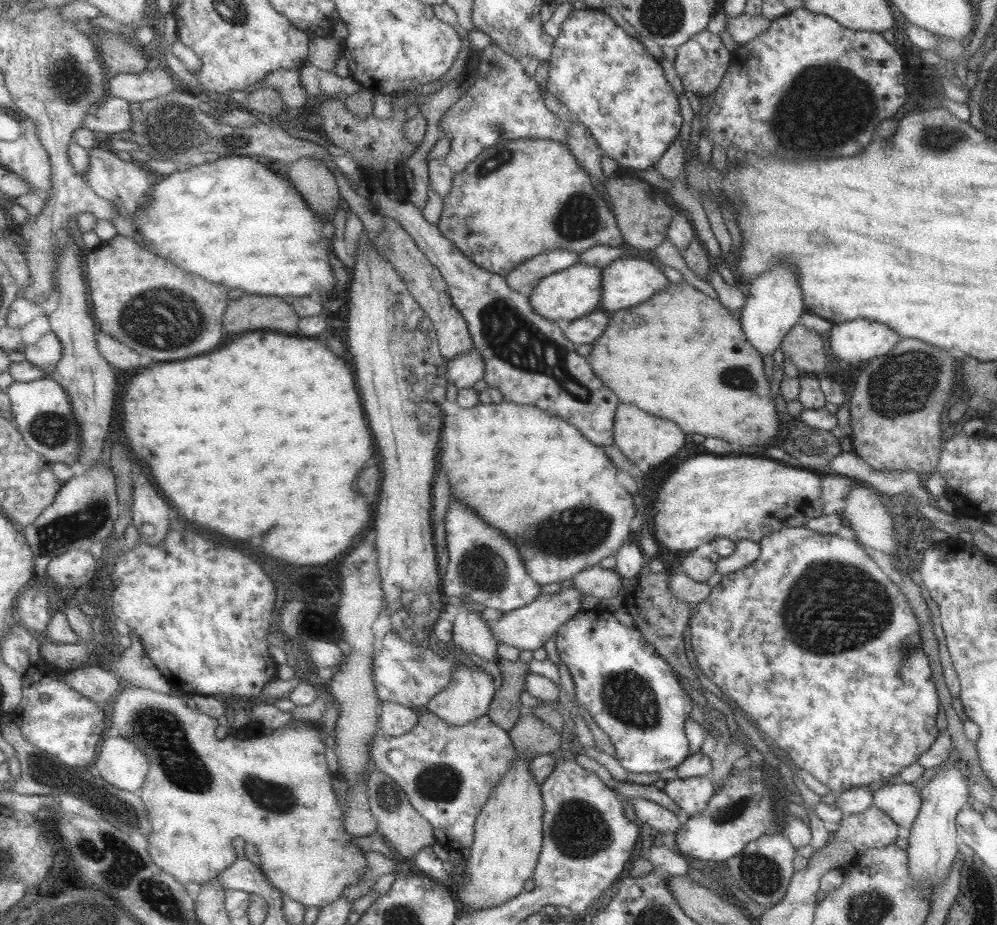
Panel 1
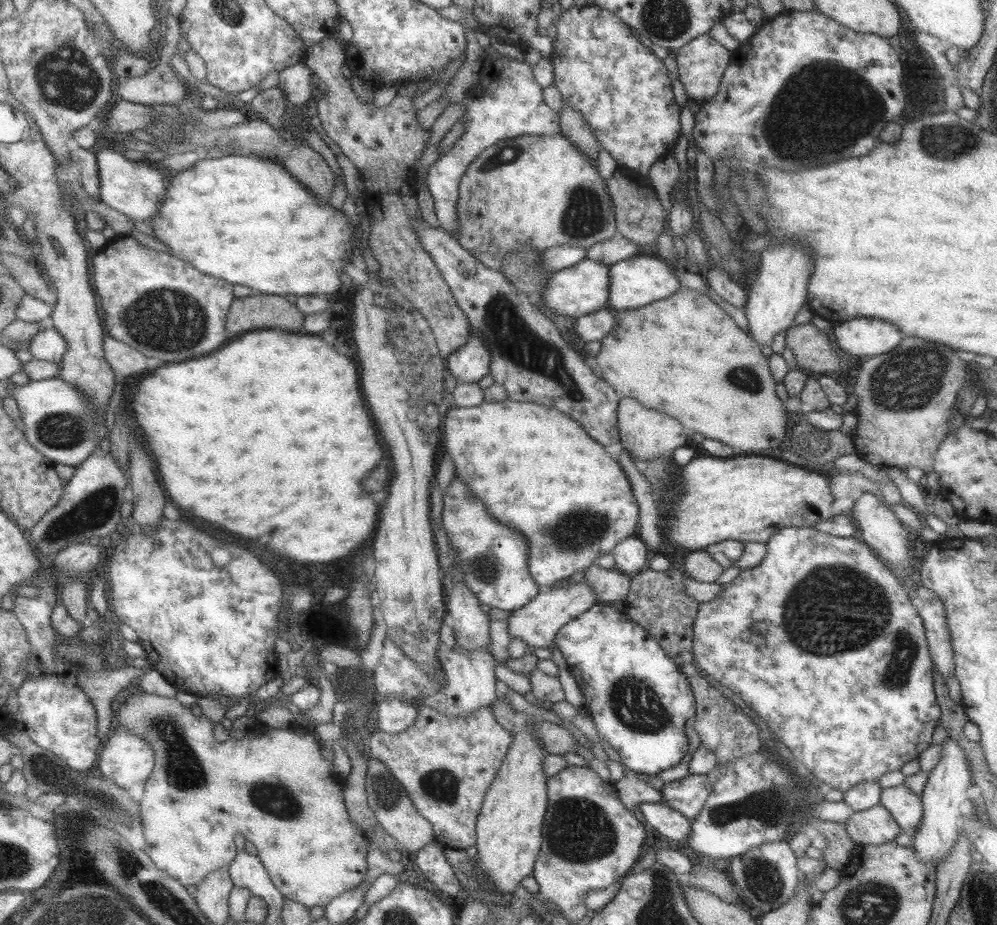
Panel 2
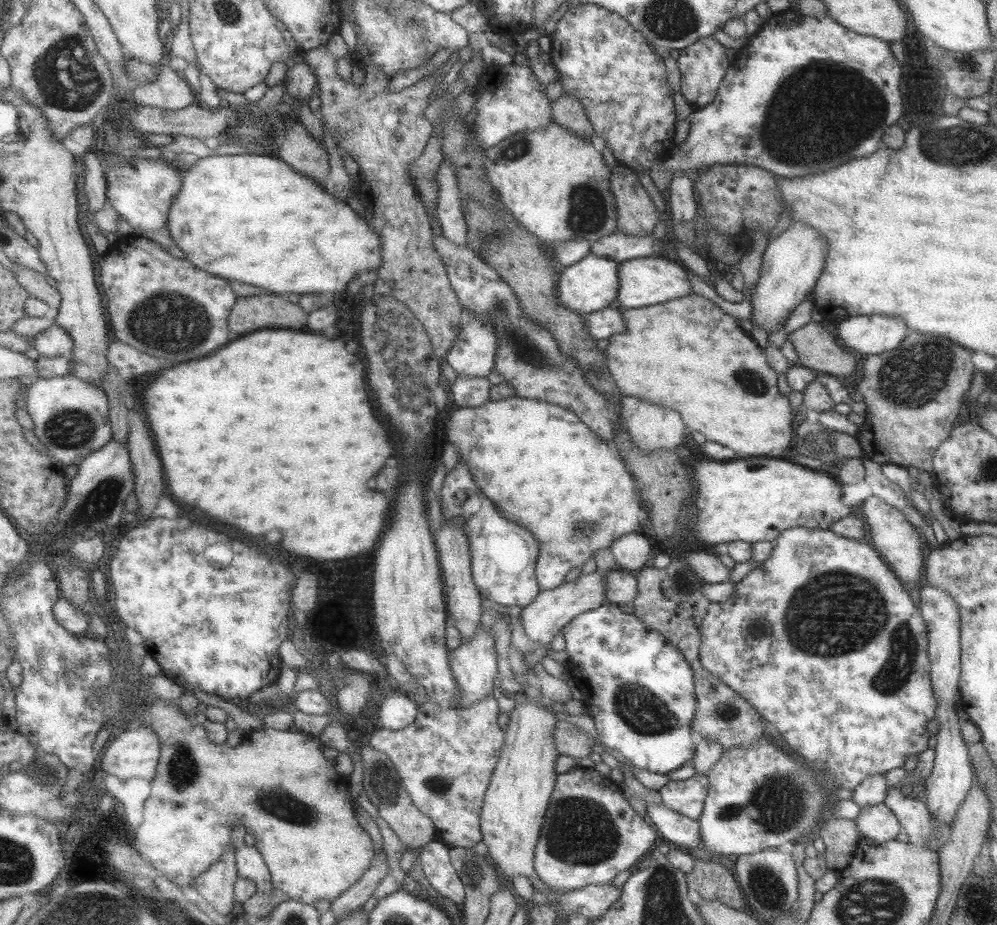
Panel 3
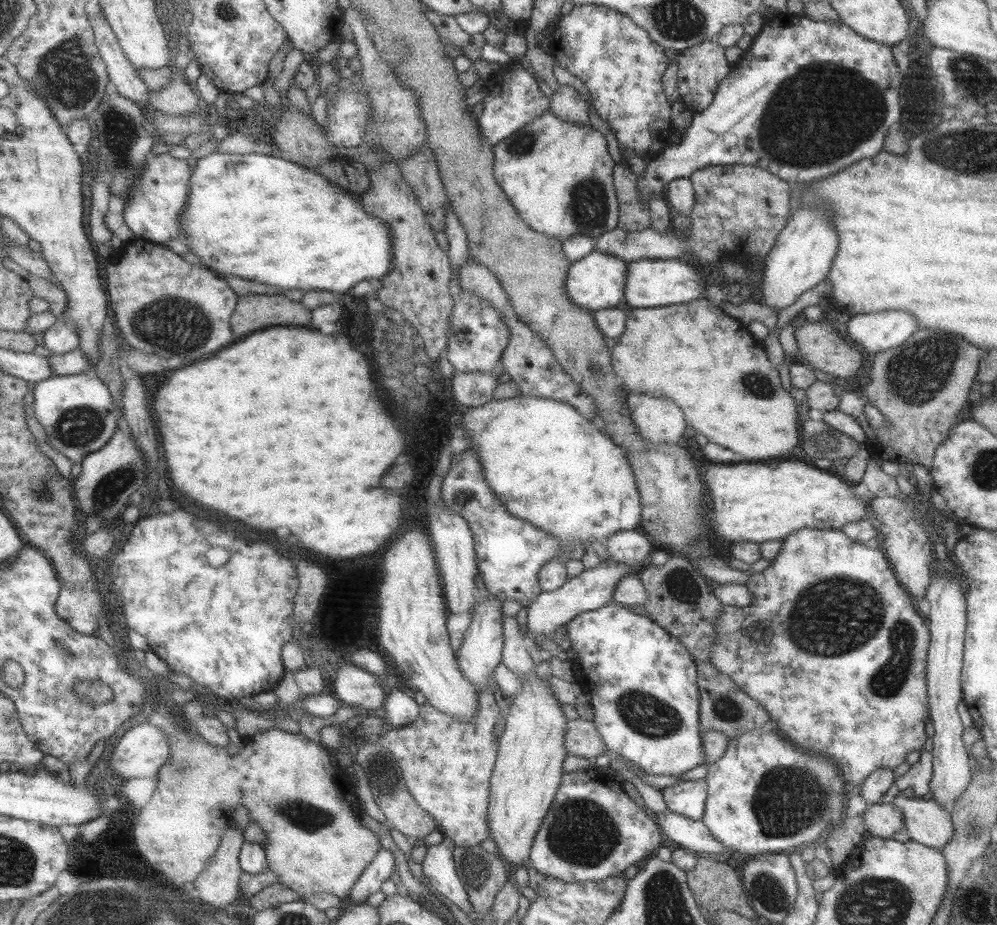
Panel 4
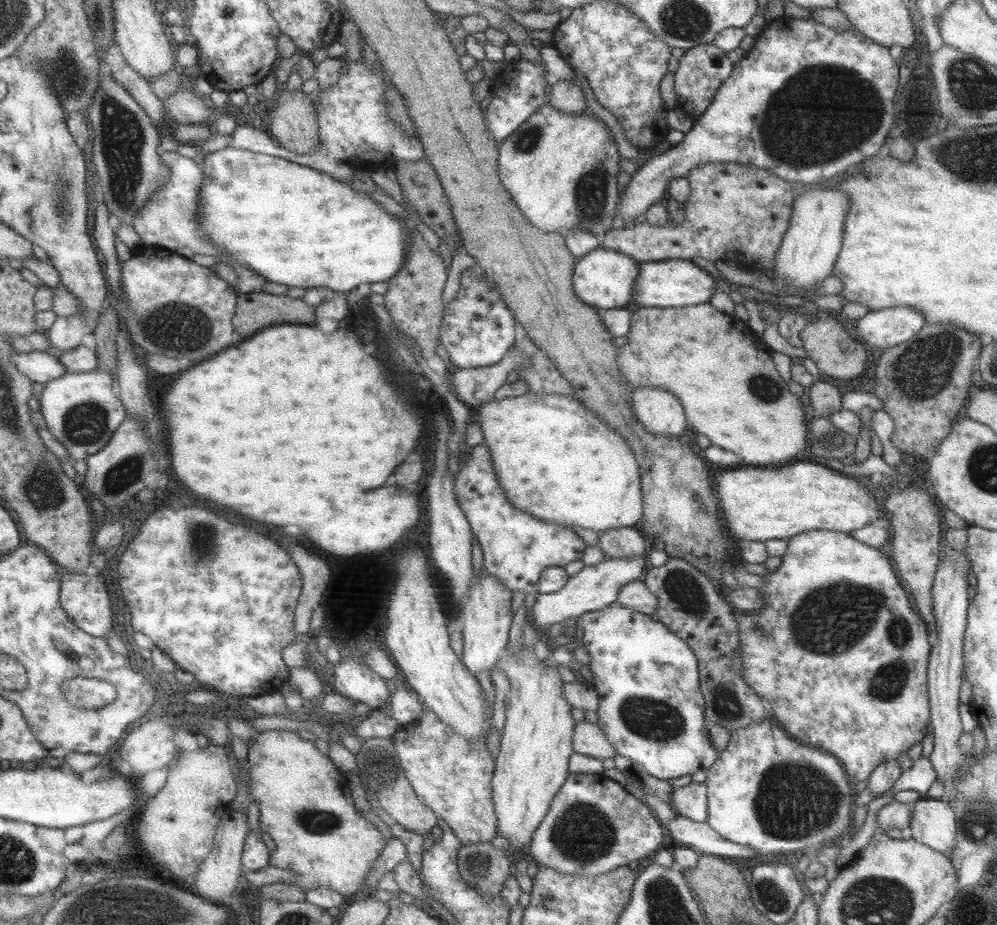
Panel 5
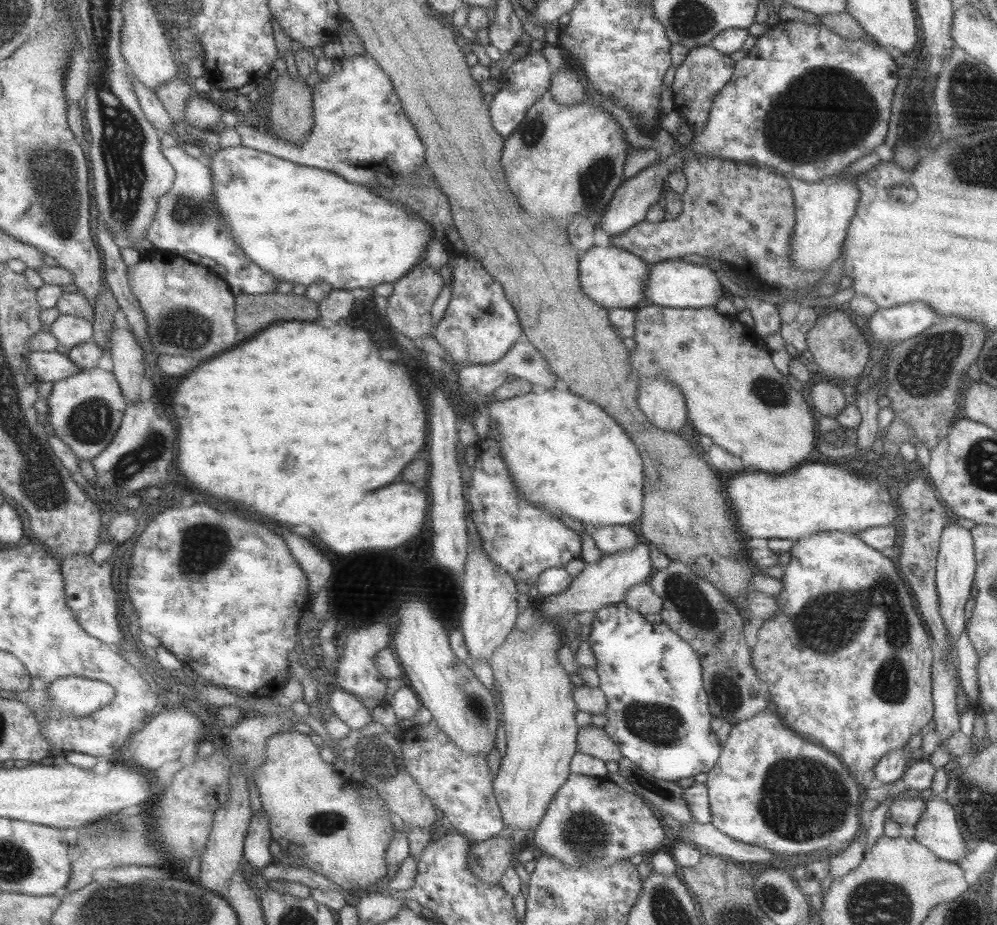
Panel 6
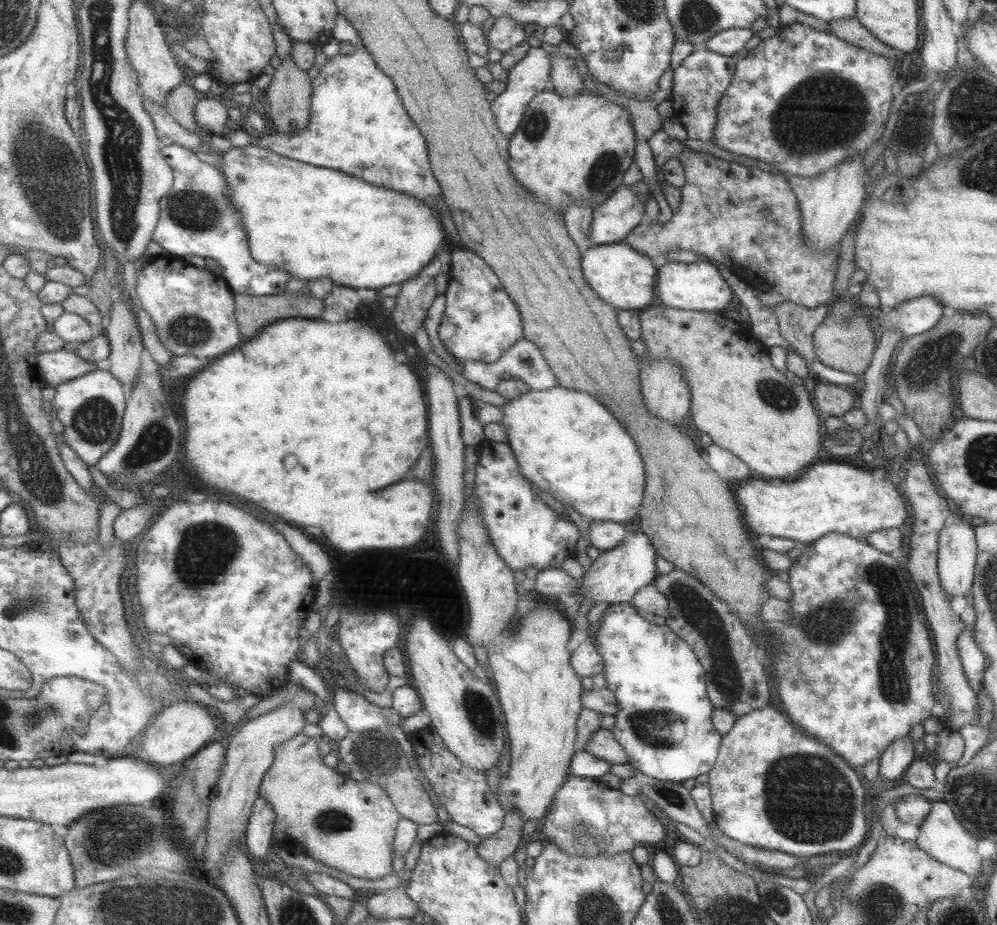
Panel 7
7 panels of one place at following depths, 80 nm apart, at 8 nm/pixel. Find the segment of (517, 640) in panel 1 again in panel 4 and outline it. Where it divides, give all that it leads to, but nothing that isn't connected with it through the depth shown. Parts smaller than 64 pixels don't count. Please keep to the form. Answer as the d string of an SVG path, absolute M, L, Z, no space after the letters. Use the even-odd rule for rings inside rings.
M610 561L599 563L591 570L584 570L573 578L567 579L561 587L551 592L541 592L526 611L526 631L549 637L551 632L567 624L574 616L585 611L603 608L612 602L614 584L629 575L632 567L626 564Z

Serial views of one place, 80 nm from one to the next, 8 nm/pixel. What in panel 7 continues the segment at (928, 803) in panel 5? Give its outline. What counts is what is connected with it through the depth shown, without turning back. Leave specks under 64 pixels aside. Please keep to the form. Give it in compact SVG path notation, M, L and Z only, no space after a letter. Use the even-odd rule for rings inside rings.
M932 799L930 811L918 826L919 834L916 838L916 844L921 850L924 850L931 858L940 863L957 868L967 876L981 876L981 857L977 854L977 845L974 836L967 832L959 821L955 818L950 804L943 800Z

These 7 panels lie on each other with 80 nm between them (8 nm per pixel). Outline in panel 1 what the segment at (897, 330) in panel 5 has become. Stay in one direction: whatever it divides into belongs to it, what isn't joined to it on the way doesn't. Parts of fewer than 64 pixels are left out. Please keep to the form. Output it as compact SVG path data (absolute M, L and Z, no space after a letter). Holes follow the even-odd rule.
M850 320L829 329L829 352L843 370L861 368L867 360L887 354L899 342L899 336L870 320Z

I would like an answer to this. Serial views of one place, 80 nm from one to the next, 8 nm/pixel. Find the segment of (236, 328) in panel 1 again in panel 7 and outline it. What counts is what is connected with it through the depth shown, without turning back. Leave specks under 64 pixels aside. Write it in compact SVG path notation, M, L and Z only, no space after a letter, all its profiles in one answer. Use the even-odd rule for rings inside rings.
M301 292L236 296L236 315L246 340L259 336L266 326L277 321L289 318L321 319L323 312L324 300Z

